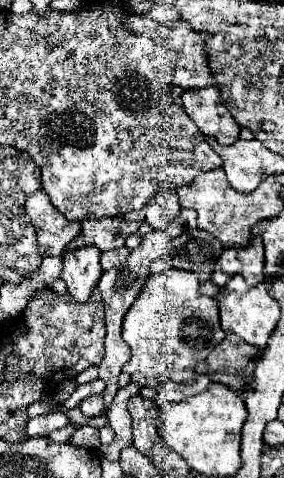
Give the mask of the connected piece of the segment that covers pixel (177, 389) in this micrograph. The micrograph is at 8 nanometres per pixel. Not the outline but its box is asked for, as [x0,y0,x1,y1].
[161,374,211,402]

